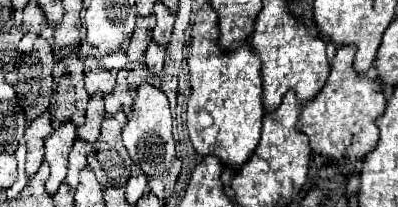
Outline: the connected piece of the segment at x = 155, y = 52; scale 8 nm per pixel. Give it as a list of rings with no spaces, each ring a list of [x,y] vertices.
[[[151,42],[147,46],[147,52],[145,52],[145,62],[147,62],[147,68],[153,72],[153,74],[159,74],[163,70],[163,48],[157,44],[157,42]]]

